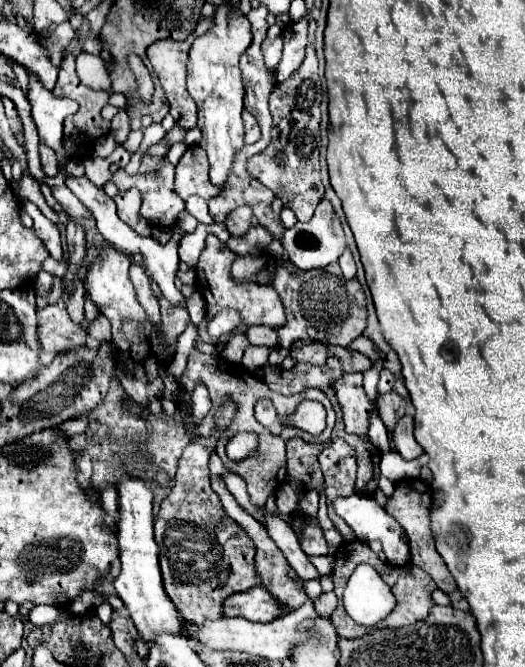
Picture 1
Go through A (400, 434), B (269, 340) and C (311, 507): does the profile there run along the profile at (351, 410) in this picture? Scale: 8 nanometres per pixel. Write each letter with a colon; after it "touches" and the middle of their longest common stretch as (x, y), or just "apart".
A: apart
B: apart
C: apart

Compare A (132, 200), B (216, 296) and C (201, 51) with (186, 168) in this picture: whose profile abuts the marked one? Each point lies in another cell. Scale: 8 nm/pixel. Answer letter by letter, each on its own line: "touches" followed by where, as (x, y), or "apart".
A: apart
B: apart
C: touches (208, 167)

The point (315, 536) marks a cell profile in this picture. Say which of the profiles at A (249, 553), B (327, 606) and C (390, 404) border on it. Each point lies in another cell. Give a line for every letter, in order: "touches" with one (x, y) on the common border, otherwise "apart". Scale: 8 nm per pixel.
A: apart
B: apart
C: apart

